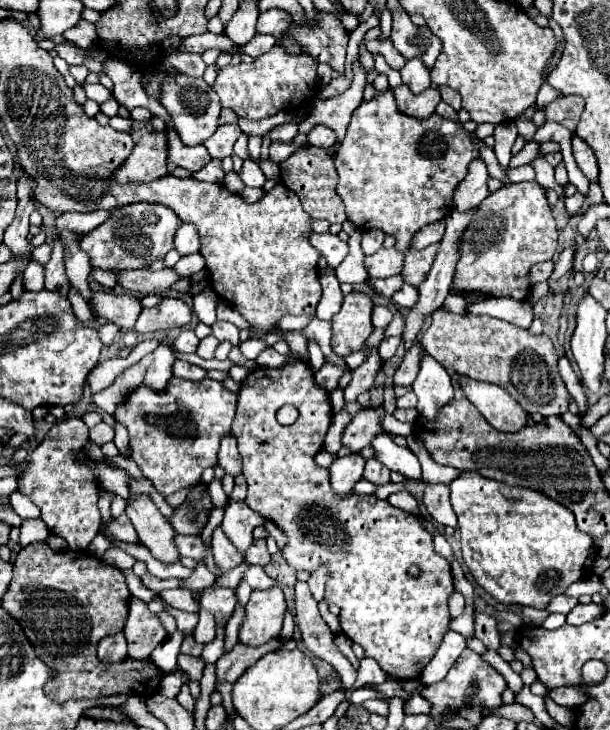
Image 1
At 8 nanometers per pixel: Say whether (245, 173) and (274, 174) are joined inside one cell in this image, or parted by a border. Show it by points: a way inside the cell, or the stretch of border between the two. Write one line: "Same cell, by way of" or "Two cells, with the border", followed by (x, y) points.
Two cells, with the border (259, 162), (260, 168), (262, 169), (262, 172), (264, 173), (264, 176), (267, 179)

